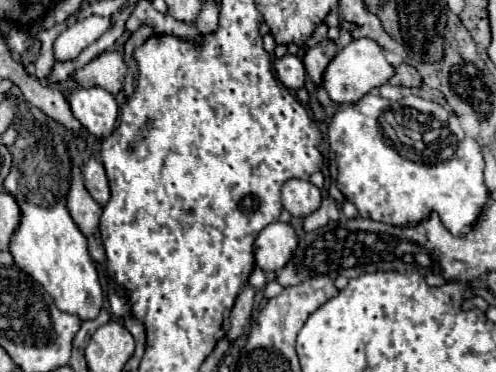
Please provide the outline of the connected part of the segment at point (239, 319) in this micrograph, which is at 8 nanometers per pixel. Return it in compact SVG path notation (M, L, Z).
M245 284L243 290L239 292L237 300L235 300L233 310L231 310L231 330L229 330L229 334L227 334L229 340L235 340L237 336L243 334L243 328L247 326L249 316L251 316L253 300L255 300L255 290L253 290L251 284Z

